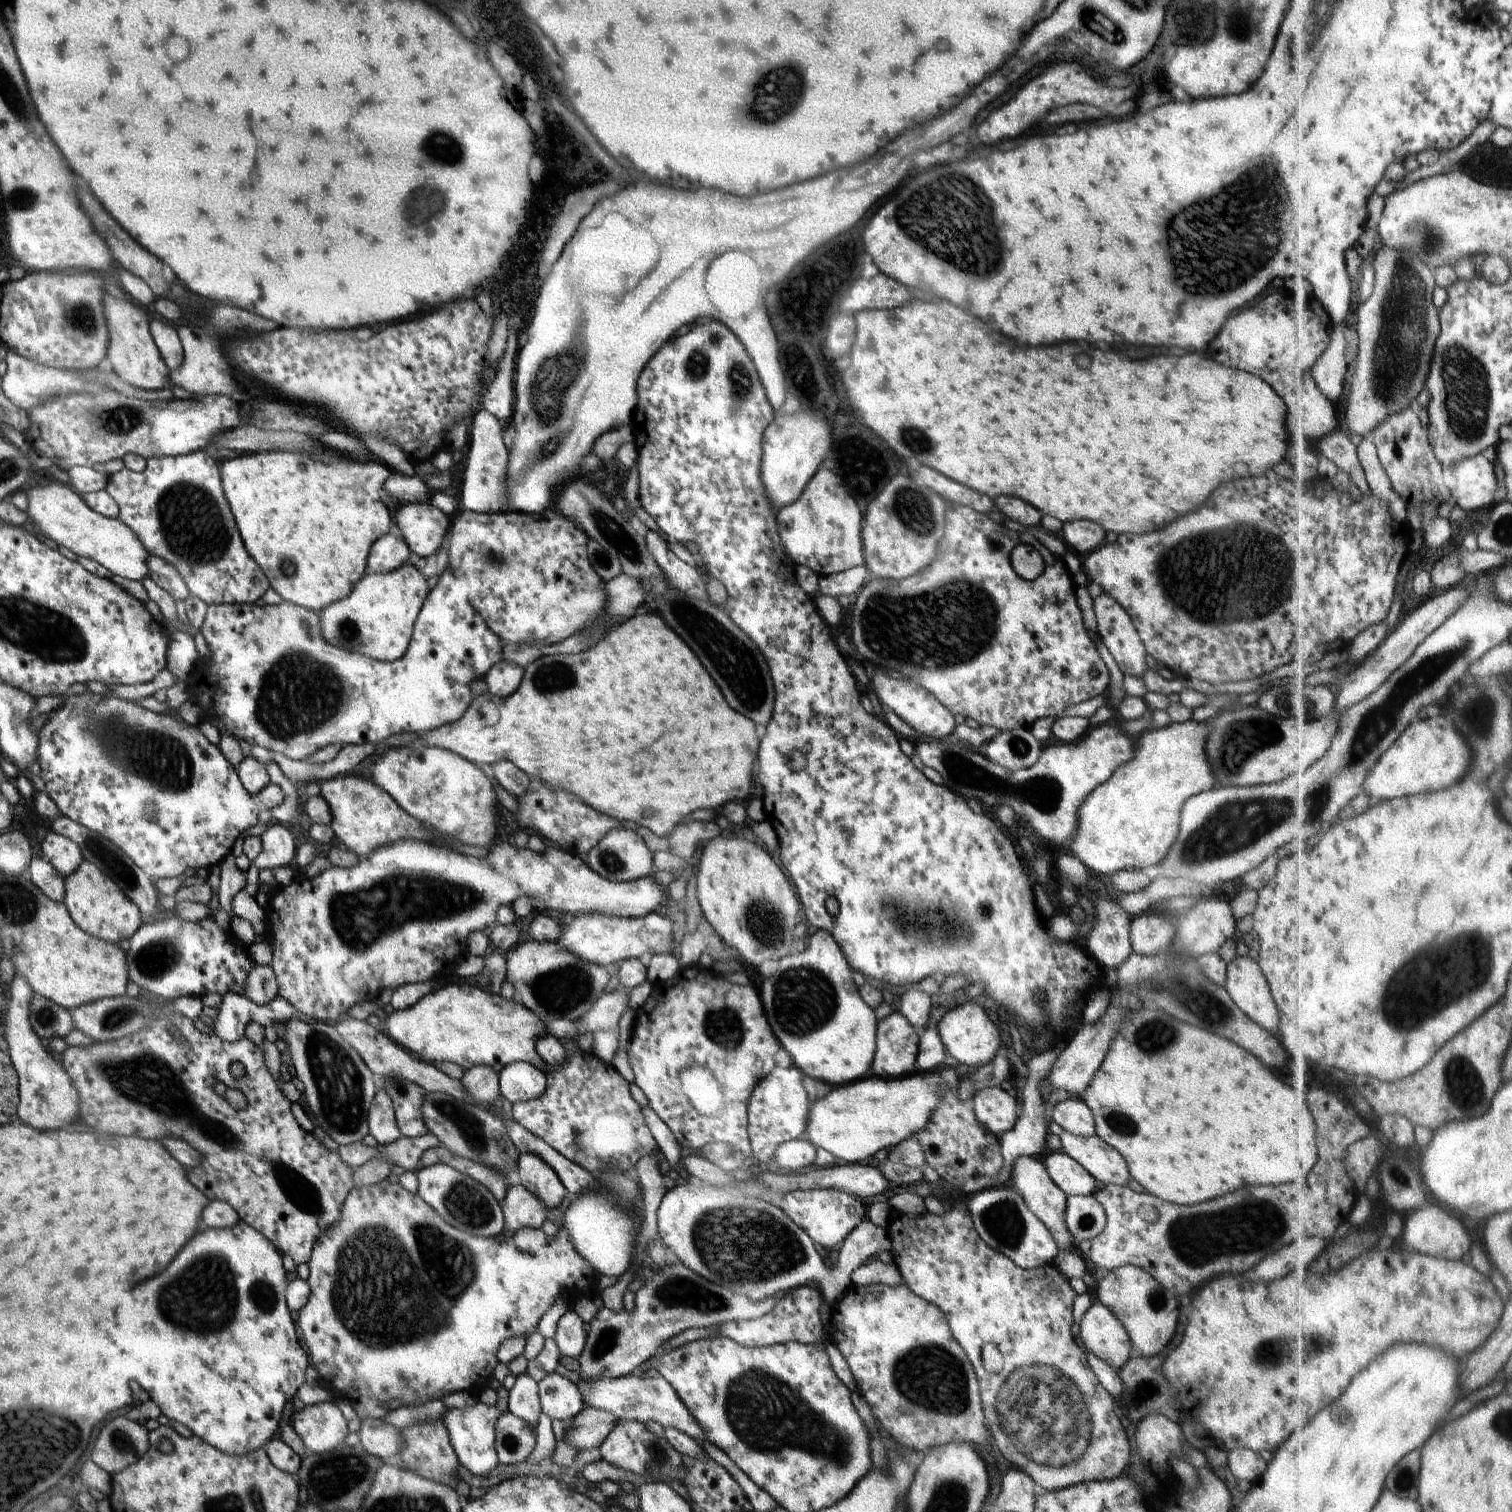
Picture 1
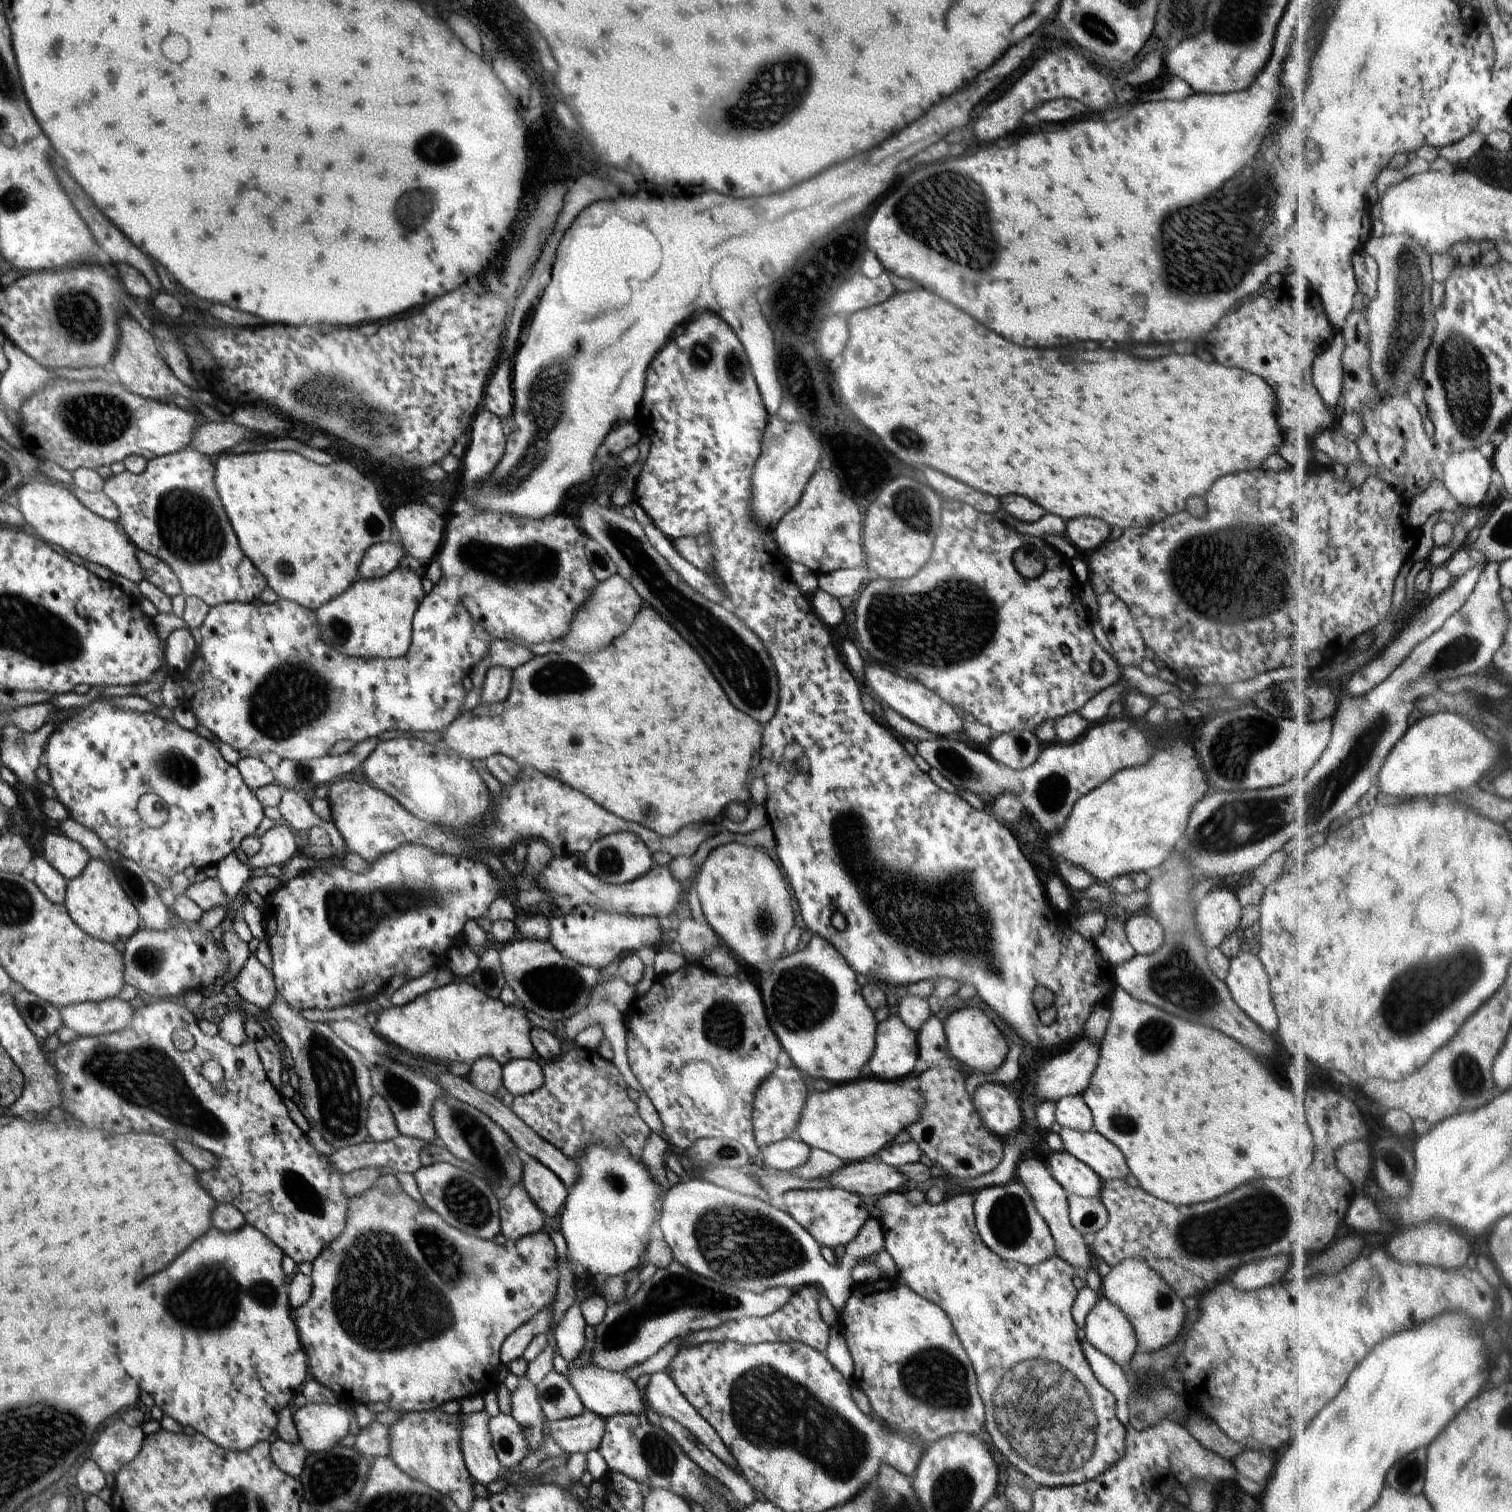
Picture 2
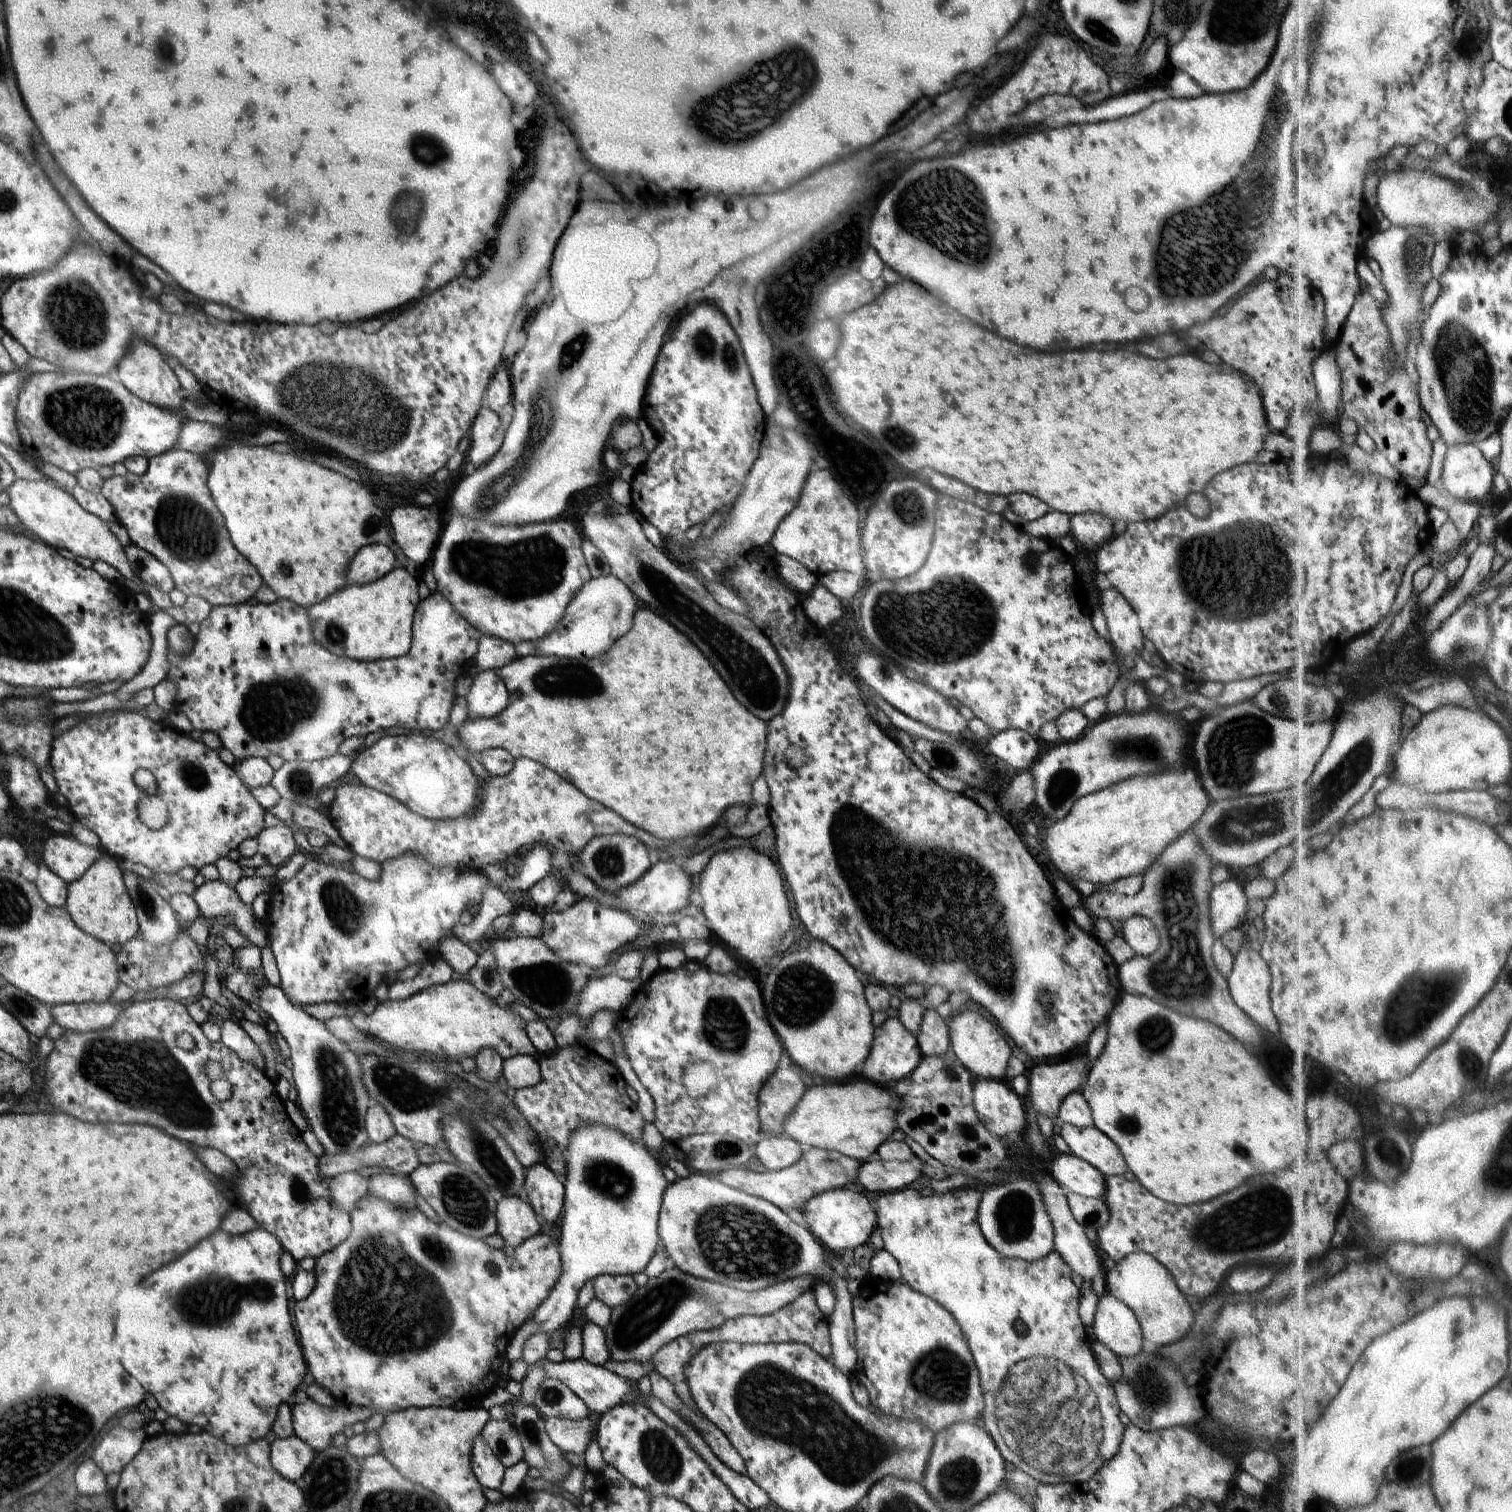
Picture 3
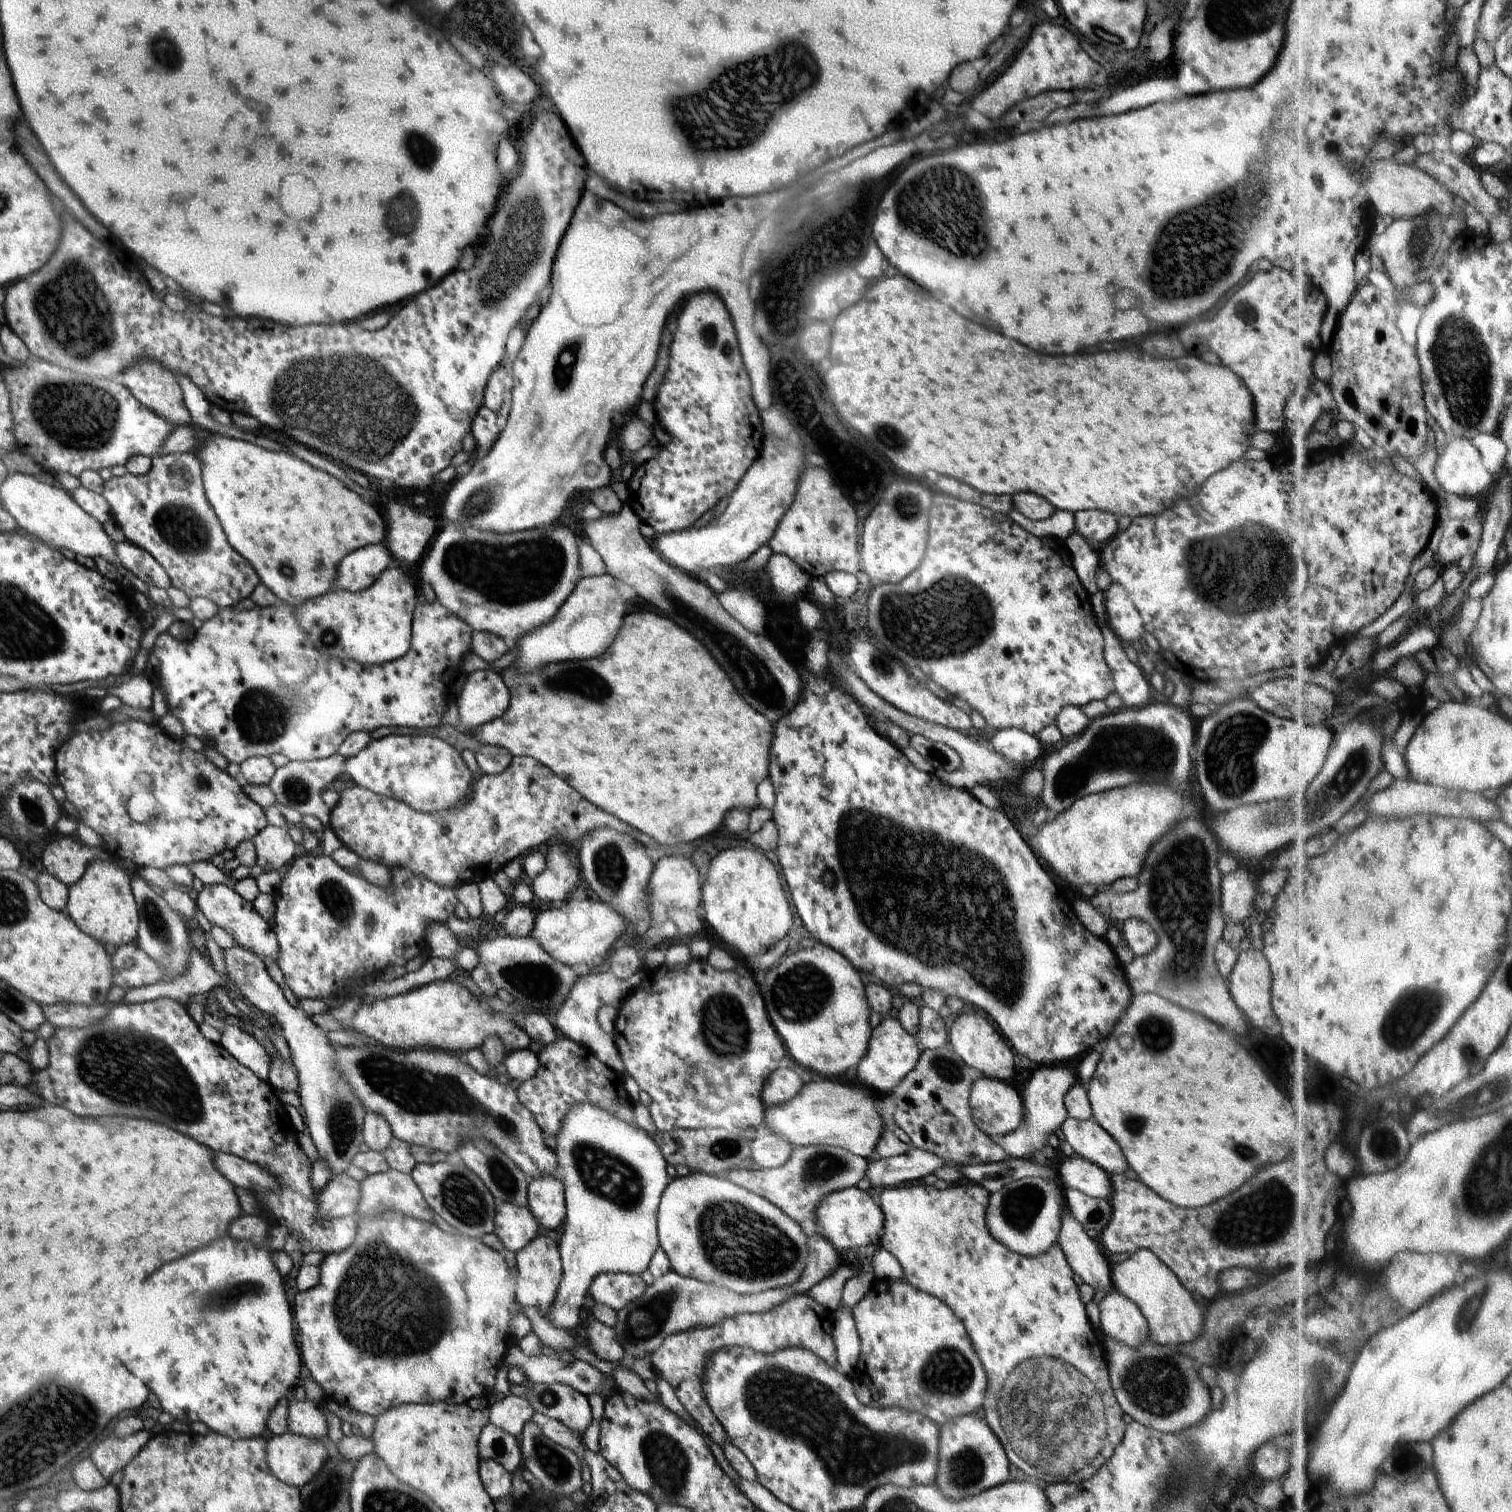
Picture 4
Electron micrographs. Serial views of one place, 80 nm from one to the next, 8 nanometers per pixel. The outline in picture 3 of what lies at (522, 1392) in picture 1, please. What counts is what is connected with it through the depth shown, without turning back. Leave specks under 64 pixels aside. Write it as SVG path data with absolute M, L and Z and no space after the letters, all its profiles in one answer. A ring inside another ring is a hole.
M513 1396L509 1402L513 1405L514 1412L511 1422L515 1425L523 1446L523 1460L529 1467L540 1470L541 1476L548 1482L560 1484L572 1465L548 1436L544 1416L540 1415L536 1405L523 1403L520 1397Z

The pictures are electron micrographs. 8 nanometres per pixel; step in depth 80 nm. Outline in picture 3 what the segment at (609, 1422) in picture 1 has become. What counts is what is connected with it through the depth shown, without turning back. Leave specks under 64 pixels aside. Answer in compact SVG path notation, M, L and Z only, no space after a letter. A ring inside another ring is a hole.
M544 1417L544 1420L548 1436L563 1453L583 1455L591 1439L596 1439L597 1430L590 1417L577 1421L558 1417Z

